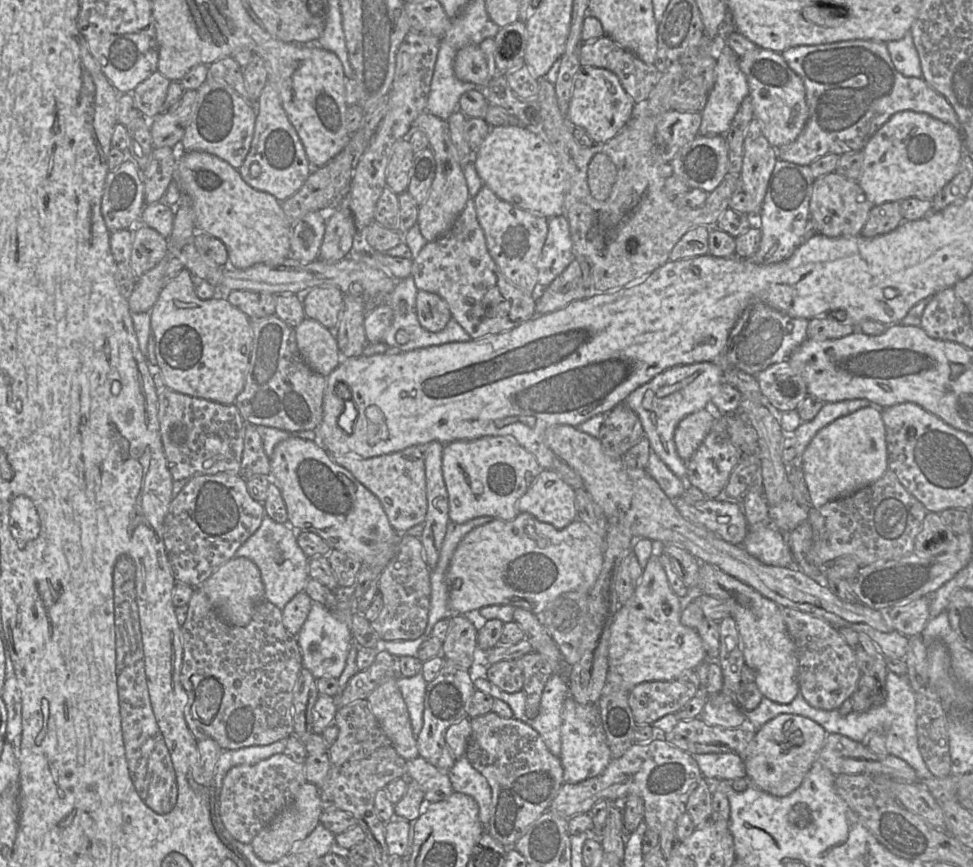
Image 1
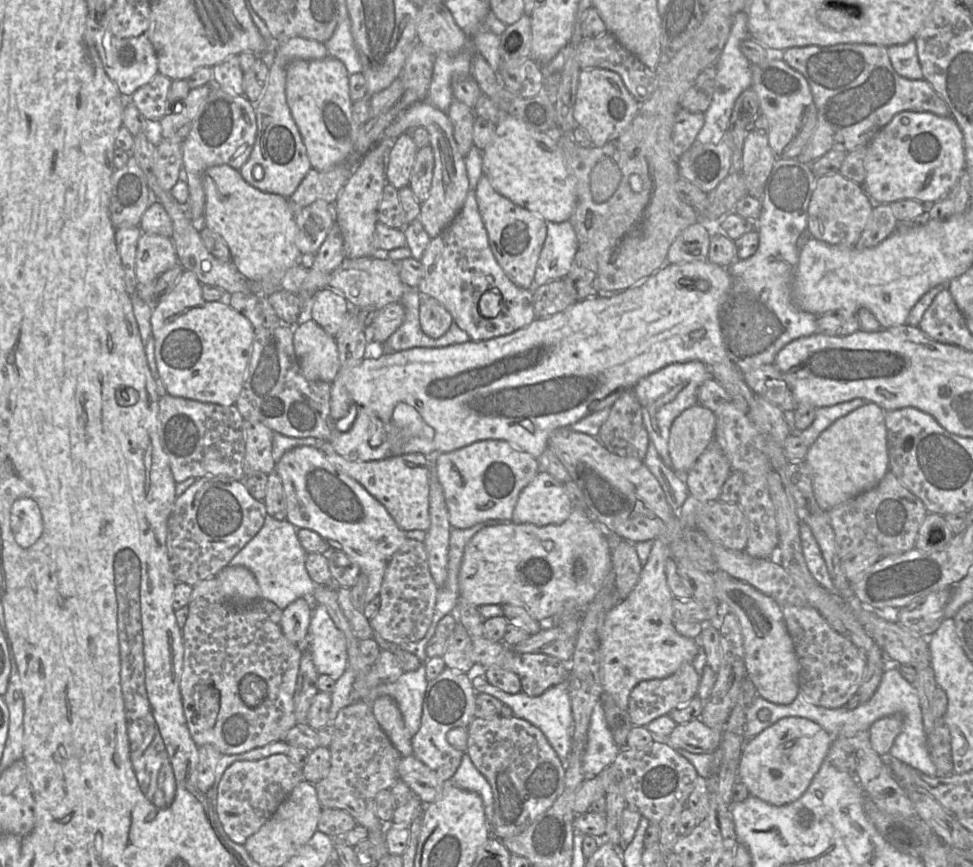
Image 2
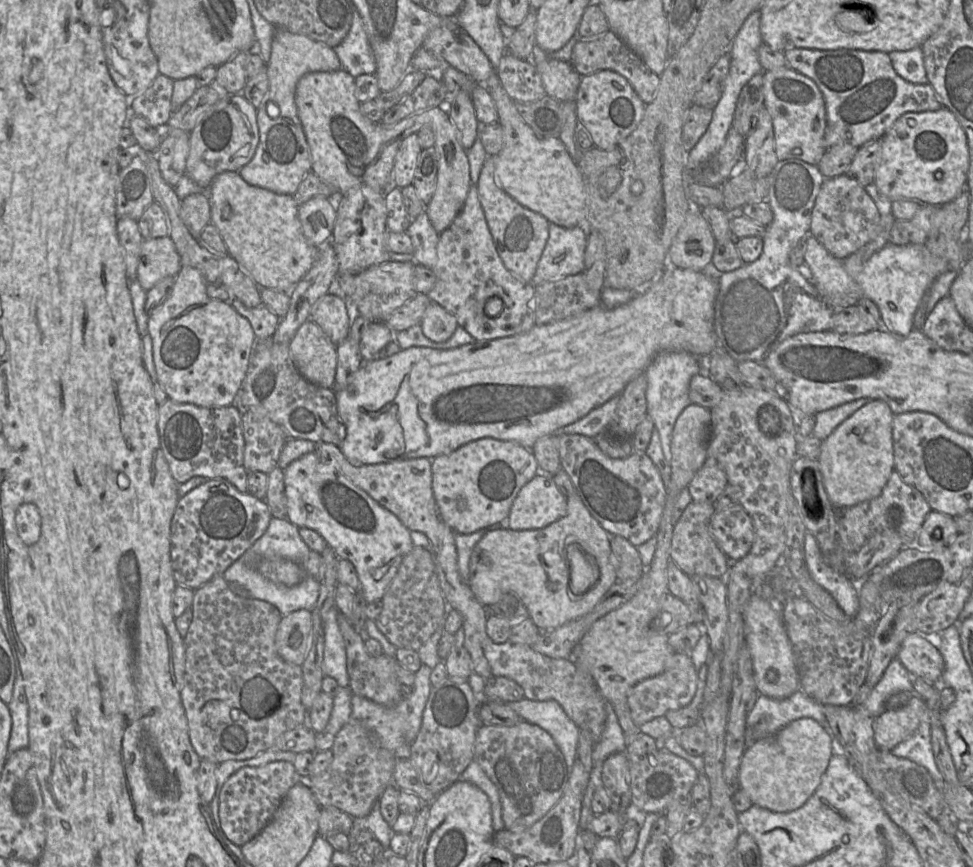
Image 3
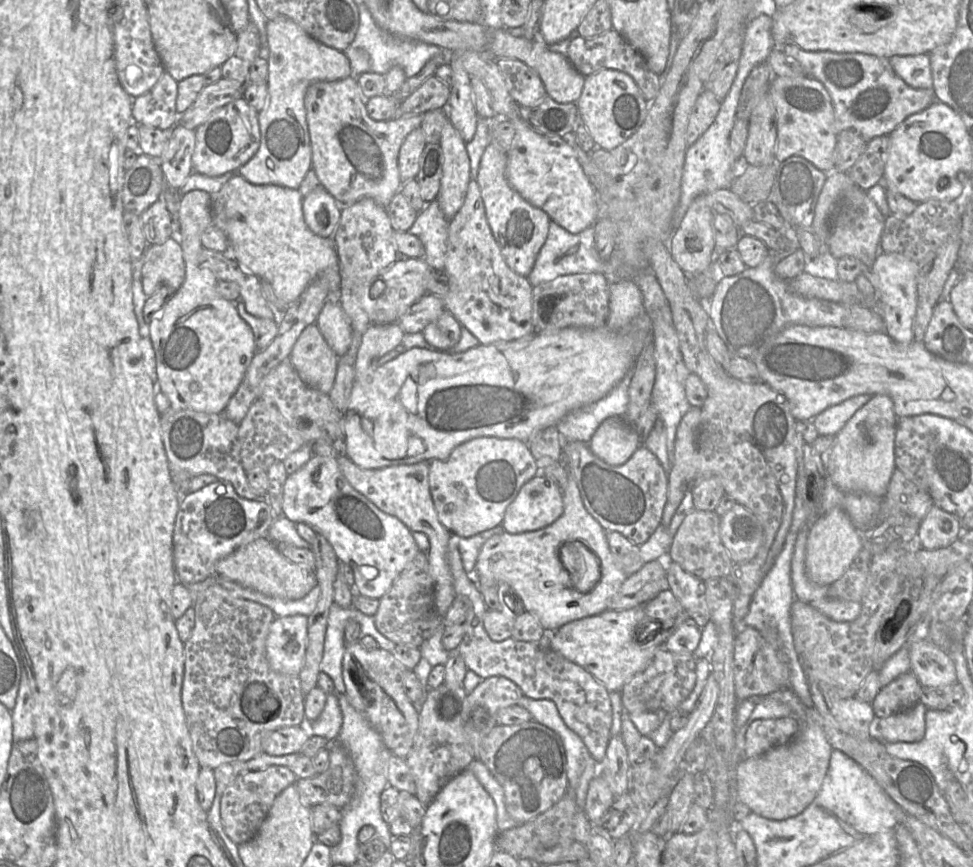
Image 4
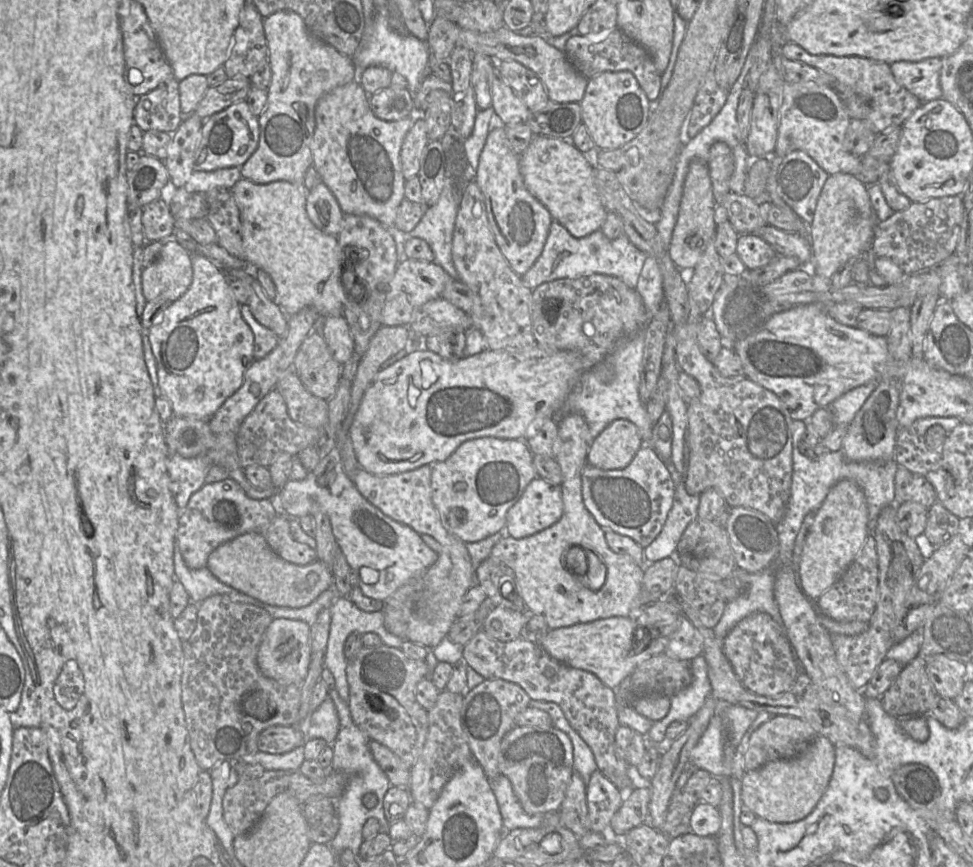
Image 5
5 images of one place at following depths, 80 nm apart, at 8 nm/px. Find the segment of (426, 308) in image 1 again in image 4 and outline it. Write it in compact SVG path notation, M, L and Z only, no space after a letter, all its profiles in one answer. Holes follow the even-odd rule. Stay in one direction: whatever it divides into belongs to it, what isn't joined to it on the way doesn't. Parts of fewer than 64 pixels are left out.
M448 311L429 323L423 332L426 342L439 351L449 351L460 340L462 325Z

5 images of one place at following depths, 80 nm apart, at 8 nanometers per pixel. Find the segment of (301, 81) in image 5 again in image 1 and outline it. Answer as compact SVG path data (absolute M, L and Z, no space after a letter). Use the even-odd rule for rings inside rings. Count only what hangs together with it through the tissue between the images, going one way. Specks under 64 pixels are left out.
M267 82L257 102L254 103L257 117L253 139L250 150L238 170L249 186L258 191L267 192L282 202L302 187L312 166L295 128L282 107L280 96L271 83ZM254 163L259 164L261 168L258 177L252 177L250 173L250 168Z

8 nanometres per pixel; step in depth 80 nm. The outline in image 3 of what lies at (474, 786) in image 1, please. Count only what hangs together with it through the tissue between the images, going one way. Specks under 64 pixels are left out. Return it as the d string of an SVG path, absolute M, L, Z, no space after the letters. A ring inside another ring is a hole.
M472 760L460 775L459 780L471 782L480 788L491 802L492 823L495 832L505 829L502 819L502 806L498 789L476 760Z

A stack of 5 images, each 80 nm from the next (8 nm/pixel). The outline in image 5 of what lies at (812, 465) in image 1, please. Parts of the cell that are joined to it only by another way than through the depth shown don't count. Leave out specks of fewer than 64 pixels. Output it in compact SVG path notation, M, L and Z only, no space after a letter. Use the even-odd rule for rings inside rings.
M883 378L851 423L842 442L842 451L852 461L895 459L897 438L897 410L900 401L900 381Z

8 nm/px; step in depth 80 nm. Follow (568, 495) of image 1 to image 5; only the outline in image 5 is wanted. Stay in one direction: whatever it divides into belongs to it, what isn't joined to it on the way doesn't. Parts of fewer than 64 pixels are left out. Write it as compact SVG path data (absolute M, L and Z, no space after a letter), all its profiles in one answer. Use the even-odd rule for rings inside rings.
M535 477L506 514L505 535L521 539L555 524L563 513L561 486Z

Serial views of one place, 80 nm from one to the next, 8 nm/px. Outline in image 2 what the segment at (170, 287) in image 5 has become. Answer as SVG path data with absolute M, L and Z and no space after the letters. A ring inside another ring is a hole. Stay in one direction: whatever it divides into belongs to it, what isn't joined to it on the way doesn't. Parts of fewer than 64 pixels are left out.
M141 234L136 251L135 270L137 282L148 284L178 264L178 257L171 237Z

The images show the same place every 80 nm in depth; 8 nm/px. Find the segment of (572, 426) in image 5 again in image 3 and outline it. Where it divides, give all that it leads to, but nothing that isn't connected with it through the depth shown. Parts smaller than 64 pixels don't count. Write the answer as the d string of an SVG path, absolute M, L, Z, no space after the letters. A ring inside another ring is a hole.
M577 493L567 496L566 501L565 516L544 528L499 528L487 532L476 543L470 556L467 584L481 604L489 607L499 602L504 594L514 593L540 630L552 630L591 611L617 582L610 534L590 514ZM572 542L581 545L589 561L589 555L595 558L599 570L596 582L582 594L570 589L565 547Z

